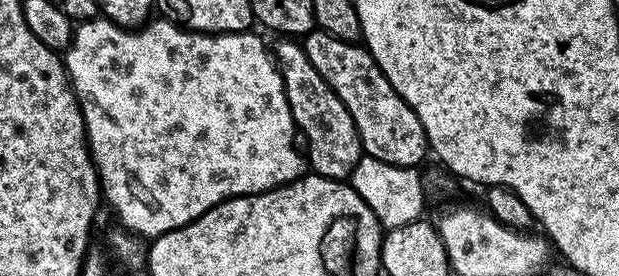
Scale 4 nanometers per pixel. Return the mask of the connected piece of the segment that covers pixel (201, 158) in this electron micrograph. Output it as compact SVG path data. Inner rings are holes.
M104 18L95 20L80 21L74 27L73 40L70 42L68 48L63 53L63 63L65 65L65 73L69 75L69 84L73 87L73 93L77 96L77 101L81 107L83 114L83 122L85 123L85 136L89 140L89 152L93 155L93 164L97 168L97 178L101 182L101 195L104 203L110 204L113 207L113 212L118 216L120 227L137 233L142 238L156 238L167 234L176 228L182 228L183 225L189 224L193 220L197 220L207 210L211 210L216 204L222 204L224 200L229 200L233 196L254 196L260 192L269 192L272 188L280 188L283 184L289 184L292 180L298 180L303 174L303 156L296 146L293 145L293 137L295 135L295 125L293 122L293 115L289 109L287 102L287 94L285 87L281 81L281 73L277 70L274 57L265 53L265 44L256 36L256 31L250 30L248 32L223 32L214 34L211 32L190 32L187 28L182 28L180 24L174 24L173 21L164 18L153 18L141 25L139 30L132 28L121 28L115 22Z

